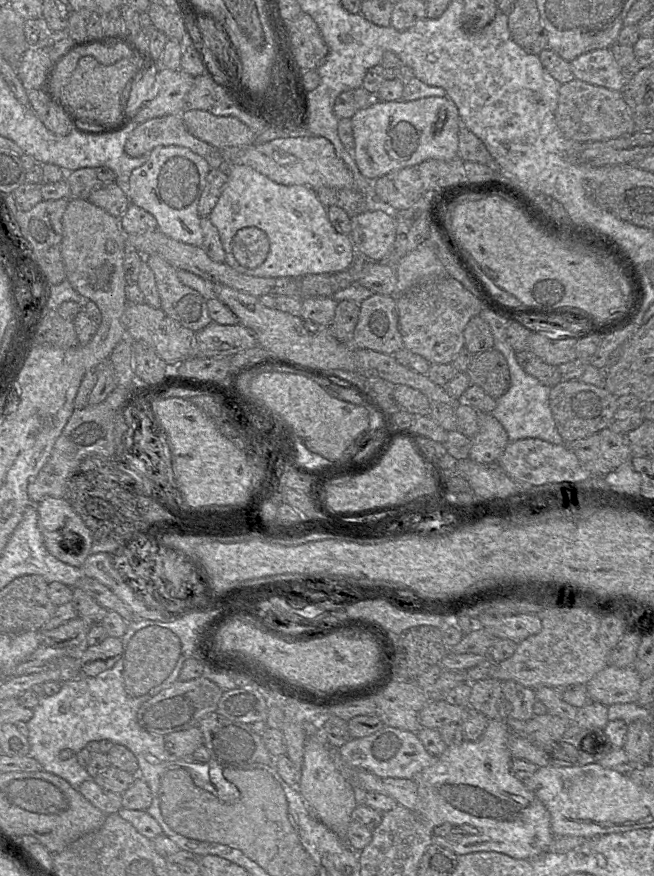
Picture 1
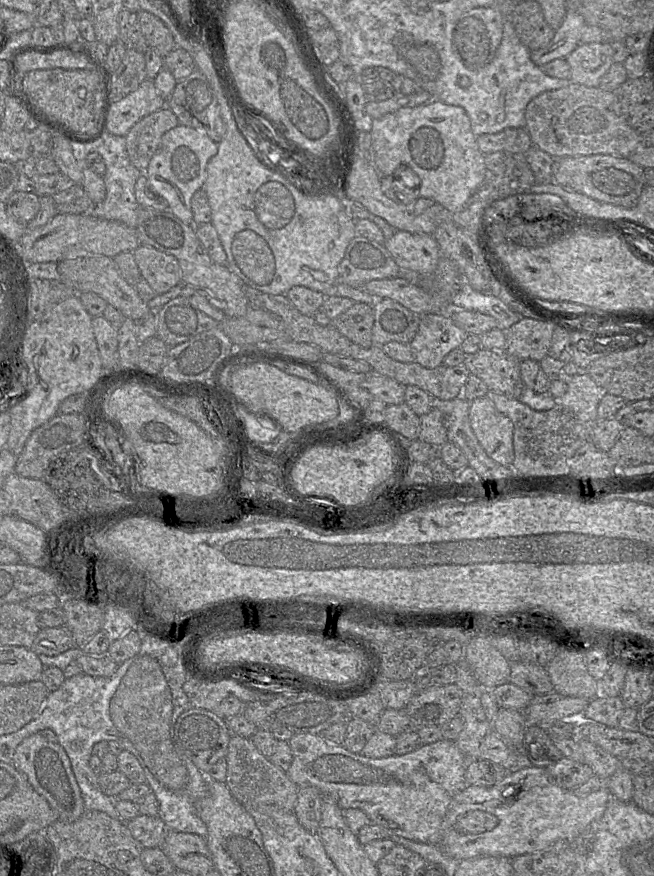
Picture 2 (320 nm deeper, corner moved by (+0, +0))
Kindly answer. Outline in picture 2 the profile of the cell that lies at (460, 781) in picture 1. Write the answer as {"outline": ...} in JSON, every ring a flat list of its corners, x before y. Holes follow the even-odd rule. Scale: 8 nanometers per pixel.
{"outline":[[294,733,288,741,293,754,289,778,298,786,314,786,325,798,333,799,341,809,358,808,370,819,370,824,386,828,390,834,430,844,441,844,442,824,453,798,468,785,465,779,468,758,458,748,456,741,439,740,422,744,403,755,371,758,353,753,343,745,327,741,321,734]]}

